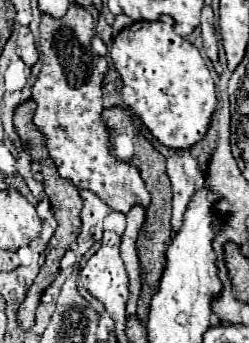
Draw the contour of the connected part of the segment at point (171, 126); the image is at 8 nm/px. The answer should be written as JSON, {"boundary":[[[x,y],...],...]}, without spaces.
{"boundary":[[[138,21],[122,29],[112,43],[110,57],[114,67],[122,77],[122,99],[124,103],[142,119],[142,123],[152,131],[152,135],[170,149],[190,149],[200,141],[208,129],[210,115],[216,109],[214,81],[200,55],[200,51],[174,33],[174,29],[160,21]]]}

